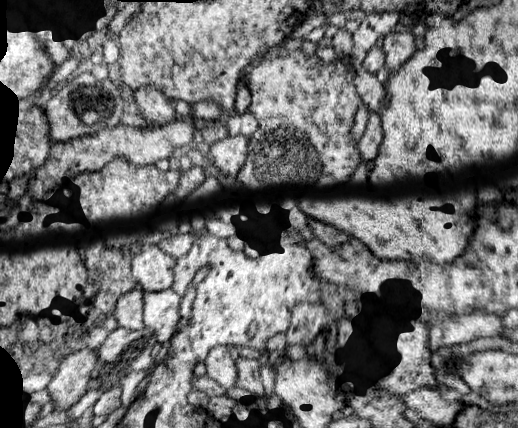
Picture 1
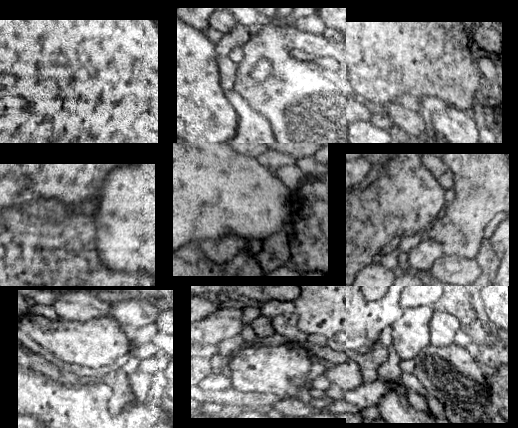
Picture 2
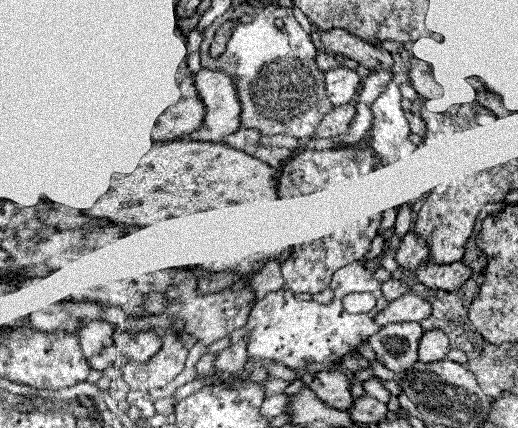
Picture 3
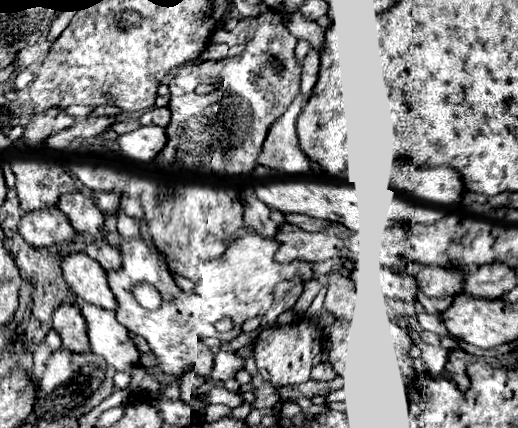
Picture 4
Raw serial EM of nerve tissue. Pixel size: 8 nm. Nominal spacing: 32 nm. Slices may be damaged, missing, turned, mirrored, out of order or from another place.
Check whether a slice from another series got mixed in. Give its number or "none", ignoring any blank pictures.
none

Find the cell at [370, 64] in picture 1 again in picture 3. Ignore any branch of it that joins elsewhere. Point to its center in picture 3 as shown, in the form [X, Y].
[187, 6]

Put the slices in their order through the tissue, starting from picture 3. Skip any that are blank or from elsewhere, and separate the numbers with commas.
3, 2, 4, 1

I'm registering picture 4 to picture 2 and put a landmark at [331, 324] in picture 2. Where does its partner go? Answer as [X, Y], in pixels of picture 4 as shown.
[235, 309]

